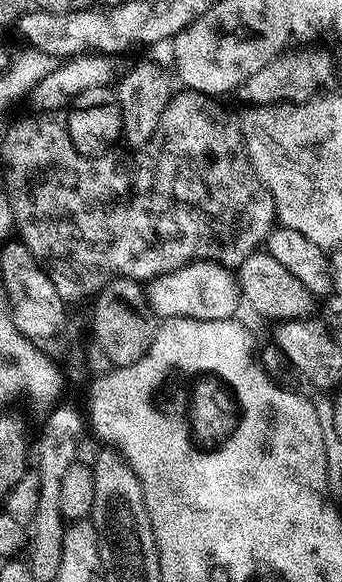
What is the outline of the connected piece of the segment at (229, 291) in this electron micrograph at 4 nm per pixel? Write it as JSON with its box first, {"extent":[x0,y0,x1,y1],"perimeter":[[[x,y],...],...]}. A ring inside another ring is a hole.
{"extent":[146,261,241,321],"perimeter":[[[194,261],[173,273],[151,278],[146,285],[148,308],[157,318],[189,317],[199,321],[233,319],[236,308],[241,308],[240,286],[233,270],[217,261]]]}

